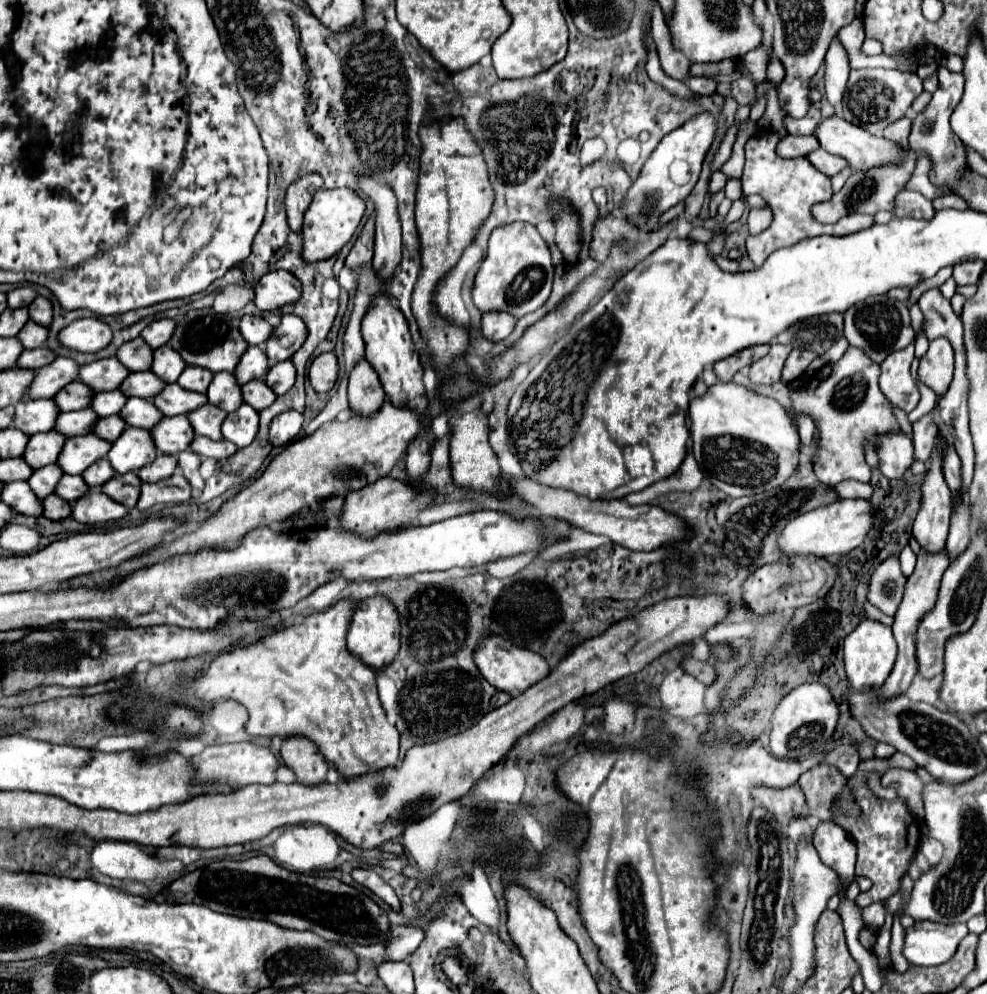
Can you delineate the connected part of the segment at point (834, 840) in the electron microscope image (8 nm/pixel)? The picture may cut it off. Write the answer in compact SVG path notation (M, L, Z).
M820 822L814 830L814 848L824 864L834 868L842 878L852 880L856 862L856 844L850 834L834 822Z

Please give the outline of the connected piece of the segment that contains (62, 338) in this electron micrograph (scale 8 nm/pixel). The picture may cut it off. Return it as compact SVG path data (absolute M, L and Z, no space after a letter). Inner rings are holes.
M100 318L74 320L58 332L58 342L76 352L98 352L112 340L112 330Z

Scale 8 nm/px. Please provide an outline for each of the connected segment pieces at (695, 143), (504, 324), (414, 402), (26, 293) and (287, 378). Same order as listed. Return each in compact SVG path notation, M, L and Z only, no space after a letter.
M702 110L700 114L690 118L684 126L672 130L672 134L662 138L658 148L652 152L650 160L644 164L638 180L630 186L630 190L626 194L628 220L642 226L644 220L640 218L640 214L656 220L668 208L684 202L684 198L692 192L692 188L698 182L702 162L704 162L708 150L712 148L712 142L716 138L716 130L718 128L716 128L714 114L708 110Z
M512 222L492 230L488 240L488 252L476 272L472 286L474 306L484 314L480 320L482 336L488 342L500 342L508 338L510 332L514 330L516 318L534 312L548 300L552 290L552 276L554 276L554 264L550 248L538 234L536 226L528 222Z
M376 294L370 300L366 316L362 320L362 338L366 344L366 360L374 366L384 386L384 392L392 402L408 402L408 406L424 406L422 386L422 362L408 332L408 322L400 308L392 304L390 294Z
M14 288L12 292L8 292L8 308L26 308L32 298L36 298L36 292L32 288Z
M290 360L278 362L274 366L270 366L270 370L266 372L264 382L276 392L276 394L284 394L288 392L288 388L292 388L292 382L296 378L296 370L292 366Z

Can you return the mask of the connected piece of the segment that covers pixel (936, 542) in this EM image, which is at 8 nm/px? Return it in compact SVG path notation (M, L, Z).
M936 446L930 470L922 486L922 508L916 516L912 532L920 548L928 554L944 550L952 514L952 494L944 482L944 476L940 474L940 458L942 458L942 448Z

